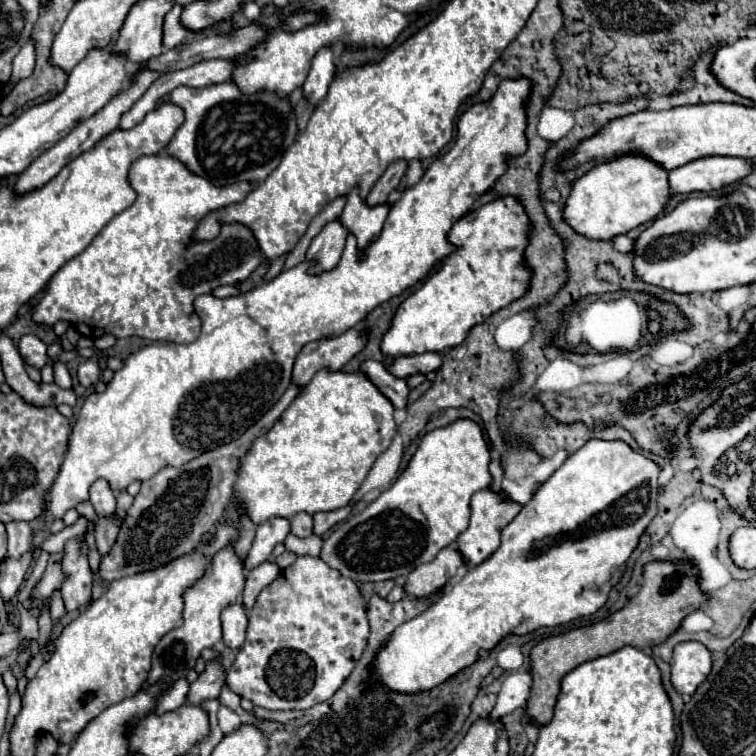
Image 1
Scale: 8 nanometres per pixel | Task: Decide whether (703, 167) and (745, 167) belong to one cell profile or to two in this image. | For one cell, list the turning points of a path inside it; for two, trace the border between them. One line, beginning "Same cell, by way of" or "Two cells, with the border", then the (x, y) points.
Same cell, by way of (736, 167)

